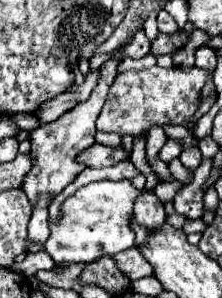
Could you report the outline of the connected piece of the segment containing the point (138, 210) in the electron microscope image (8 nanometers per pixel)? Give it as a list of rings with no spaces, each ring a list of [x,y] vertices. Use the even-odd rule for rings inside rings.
[[[141,191],[139,199],[135,199],[135,221],[157,229],[165,223],[165,209],[159,197],[153,191]]]

